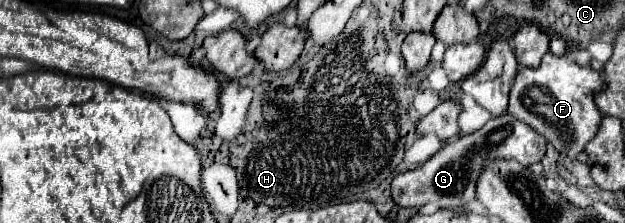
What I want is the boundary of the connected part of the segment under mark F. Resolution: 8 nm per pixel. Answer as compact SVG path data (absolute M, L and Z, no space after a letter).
M547 52L537 68L521 68L509 90L507 112L539 130L549 144L553 144L561 156L575 160L583 152L583 144L595 136L599 128L601 112L593 102L593 94L603 88L603 78L589 66L579 66L567 56L555 56Z

